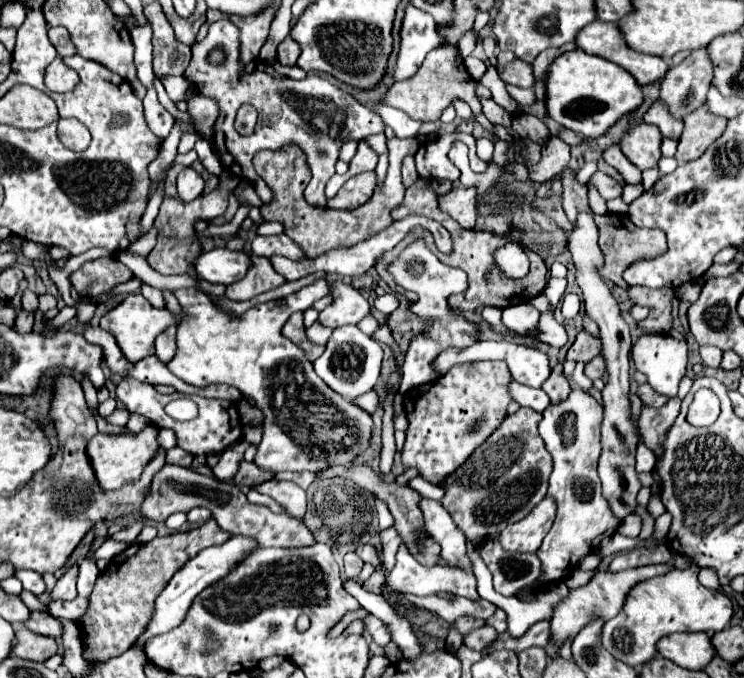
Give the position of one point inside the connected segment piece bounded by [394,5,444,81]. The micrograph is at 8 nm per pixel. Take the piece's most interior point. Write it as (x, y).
(419, 33)

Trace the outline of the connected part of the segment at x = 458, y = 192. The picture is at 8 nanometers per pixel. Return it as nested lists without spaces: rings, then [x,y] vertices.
[[[450,189],[446,195],[438,197],[438,207],[456,219],[462,228],[472,229],[476,225],[476,193],[474,189]]]

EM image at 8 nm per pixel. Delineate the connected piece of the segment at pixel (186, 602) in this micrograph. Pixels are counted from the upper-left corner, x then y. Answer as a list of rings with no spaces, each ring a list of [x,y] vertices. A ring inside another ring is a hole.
[[[232,535],[226,543],[222,543],[222,545],[212,545],[212,547],[208,547],[208,549],[200,551],[194,559],[190,559],[190,561],[170,579],[168,587],[166,587],[166,589],[162,591],[162,595],[156,599],[154,615],[152,615],[150,623],[146,625],[146,631],[144,631],[144,633],[138,637],[138,641],[136,641],[138,647],[144,651],[144,645],[146,645],[148,639],[152,639],[152,637],[156,637],[156,635],[160,635],[160,633],[168,633],[168,631],[172,631],[174,627],[178,627],[178,625],[184,621],[184,617],[186,617],[186,613],[188,613],[192,601],[196,599],[196,595],[198,595],[200,591],[204,591],[206,587],[218,583],[218,581],[224,579],[226,575],[230,575],[230,573],[232,573],[252,551],[256,551],[256,549],[258,549],[256,539],[244,537],[244,535]]]

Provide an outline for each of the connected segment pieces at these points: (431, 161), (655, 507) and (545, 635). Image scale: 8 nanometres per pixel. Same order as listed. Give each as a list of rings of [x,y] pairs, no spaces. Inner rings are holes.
[[[454,131],[454,133],[446,133],[446,137],[436,137],[436,139],[432,139],[424,145],[424,165],[426,165],[432,181],[436,181],[436,179],[456,181],[458,179],[460,171],[448,161],[448,149],[458,139],[468,143],[468,147],[470,147],[470,167],[472,167],[472,171],[480,173],[480,171],[484,171],[484,167],[488,167],[476,155],[476,139],[472,135],[462,133],[462,131]]]
[[[652,495],[650,497],[647,510],[654,519],[657,519],[665,512],[665,507],[662,503],[661,495]]]
[[[540,621],[534,627],[528,629],[528,633],[522,639],[512,639],[508,633],[500,635],[500,643],[496,643],[496,647],[492,647],[492,651],[500,651],[500,649],[512,649],[512,651],[524,651],[528,647],[546,647],[550,643],[550,623],[548,621]]]

